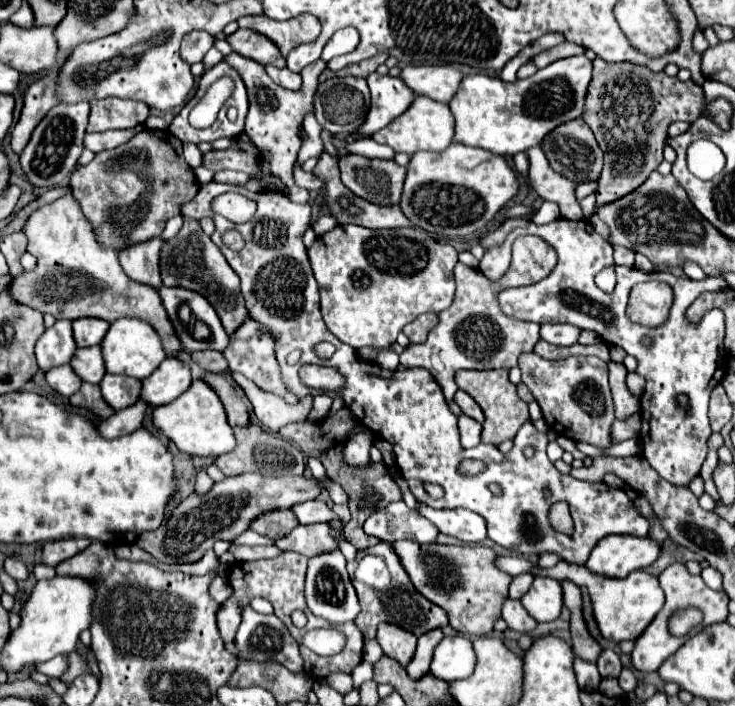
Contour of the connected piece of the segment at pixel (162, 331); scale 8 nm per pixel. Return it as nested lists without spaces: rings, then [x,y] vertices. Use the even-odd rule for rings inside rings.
[[[71,193],[37,209],[23,231],[29,239],[27,251],[37,257],[37,267],[11,281],[9,295],[13,301],[29,305],[41,313],[51,313],[55,319],[69,321],[93,317],[113,323],[119,317],[139,317],[153,325],[169,355],[185,351],[175,335],[157,289],[137,283],[125,275],[119,265],[117,251],[105,249],[95,239],[93,225],[87,221]]]

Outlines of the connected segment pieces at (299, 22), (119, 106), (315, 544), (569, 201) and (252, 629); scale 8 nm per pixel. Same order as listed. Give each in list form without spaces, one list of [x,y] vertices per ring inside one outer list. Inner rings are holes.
[[[257,15],[257,17],[241,17],[237,23],[239,27],[247,27],[269,37],[281,49],[283,55],[287,55],[293,47],[301,43],[315,41],[315,37],[321,31],[321,25],[313,15],[299,15],[289,21],[275,21],[269,19],[267,15]]]
[[[123,99],[93,101],[87,133],[141,125],[149,117],[149,111],[151,111],[149,105],[145,105],[141,101],[123,101]]]
[[[325,523],[299,525],[289,535],[285,535],[283,539],[277,539],[275,545],[281,551],[295,551],[295,553],[301,553],[305,557],[315,557],[317,553],[337,549],[337,543],[329,535],[331,529],[333,527],[325,525]]]
[[[533,147],[527,151],[531,161],[529,167],[529,183],[537,191],[537,195],[545,201],[555,201],[561,207],[561,217],[565,219],[583,219],[583,211],[575,199],[575,183],[553,173],[549,161],[541,147]]]
[[[249,605],[241,607],[241,617],[243,617],[243,621],[241,621],[241,627],[239,627],[237,637],[235,637],[235,645],[239,649],[239,659],[249,657],[255,661],[277,661],[293,673],[303,671],[303,659],[299,655],[299,643],[291,637],[291,633],[281,623],[281,619],[277,619],[275,615],[257,613]]]

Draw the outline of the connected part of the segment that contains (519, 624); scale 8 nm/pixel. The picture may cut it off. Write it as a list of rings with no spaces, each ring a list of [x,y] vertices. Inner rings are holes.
[[[507,599],[505,601],[505,605],[503,605],[503,619],[507,621],[509,629],[521,631],[521,633],[529,633],[537,625],[537,621],[525,611],[521,601],[515,601],[515,599]]]

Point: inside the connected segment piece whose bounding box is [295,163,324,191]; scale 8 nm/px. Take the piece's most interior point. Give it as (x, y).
(308, 180)

